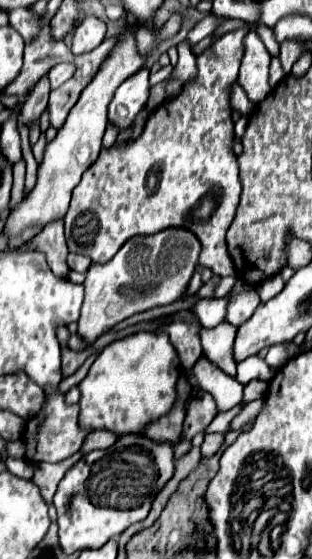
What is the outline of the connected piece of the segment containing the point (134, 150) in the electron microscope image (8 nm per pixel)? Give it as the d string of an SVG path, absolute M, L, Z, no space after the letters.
M245 29L231 31L199 53L197 75L183 85L177 97L165 101L149 115L147 125L137 139L113 143L109 149L101 149L97 161L85 171L81 183L73 189L71 207L65 215L65 239L71 253L83 253L91 257L93 263L103 263L109 261L129 237L153 235L167 227L185 227L193 231L203 245L199 265L211 267L213 273L221 277L235 277L235 265L231 265L231 257L227 257L225 233L235 217L241 195L237 155L233 153L235 125L231 91L239 77L243 35Z

